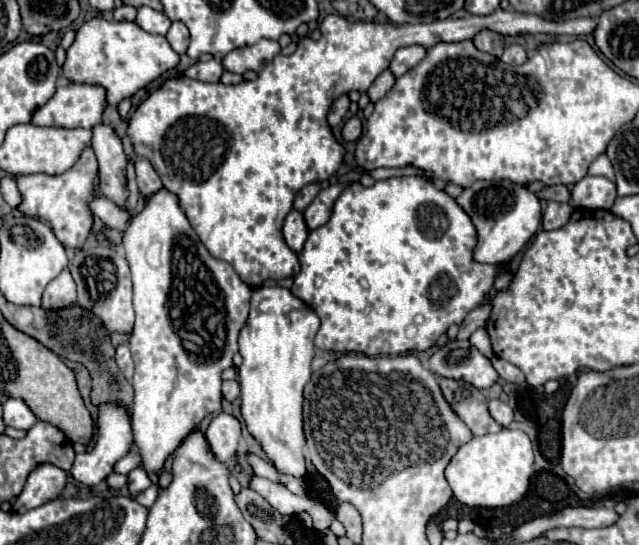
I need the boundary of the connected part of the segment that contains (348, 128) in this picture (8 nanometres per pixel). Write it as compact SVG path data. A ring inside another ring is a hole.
M353 116L353 118L349 118L347 124L343 126L343 140L345 140L345 142L353 142L353 140L357 140L357 138L361 136L361 132L363 132L361 120L359 120L357 116Z

